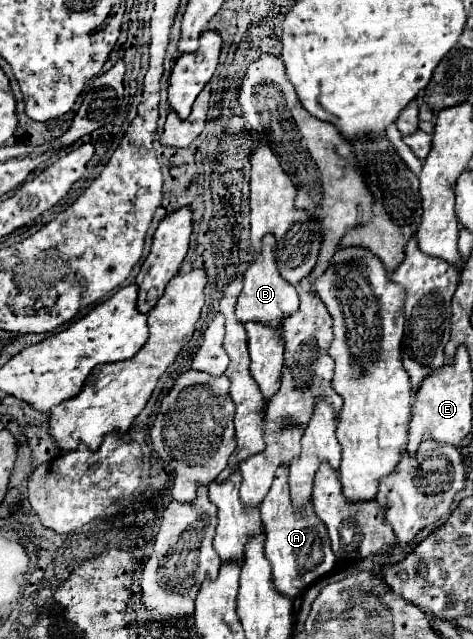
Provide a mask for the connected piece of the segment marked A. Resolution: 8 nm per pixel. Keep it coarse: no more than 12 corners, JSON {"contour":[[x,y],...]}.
{"contour":[[287,469],[259,505],[277,593],[295,599],[333,571],[311,503],[291,509]]}

